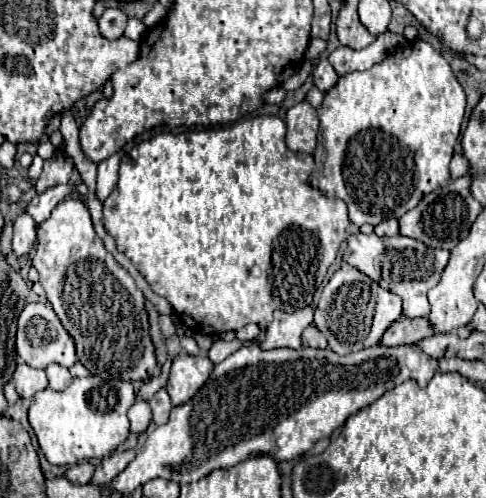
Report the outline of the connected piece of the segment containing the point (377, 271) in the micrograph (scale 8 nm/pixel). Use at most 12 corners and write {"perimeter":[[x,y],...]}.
{"perimeter":[[403,235],[349,237],[343,261],[425,317],[449,251]]}

